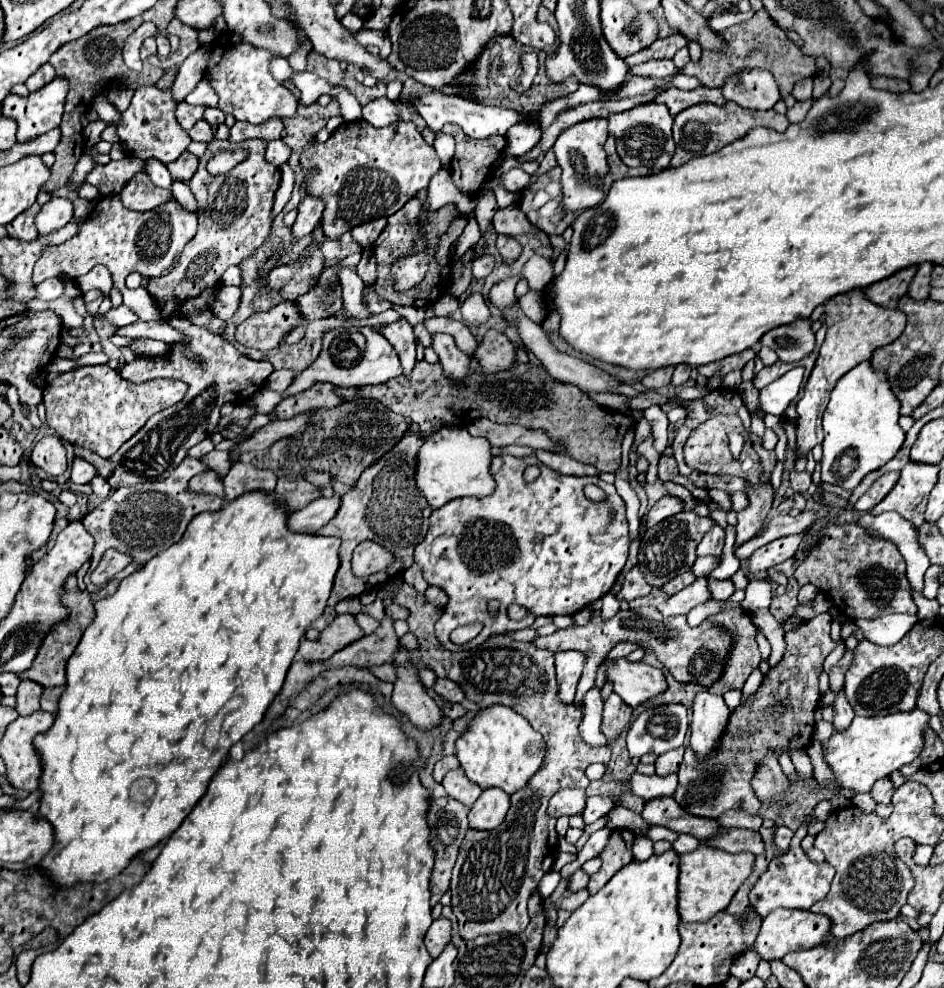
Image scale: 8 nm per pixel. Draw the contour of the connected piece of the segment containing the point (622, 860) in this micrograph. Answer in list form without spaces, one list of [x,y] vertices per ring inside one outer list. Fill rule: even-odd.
[[[626,828],[612,830],[612,836],[610,836],[606,848],[600,852],[602,866],[588,882],[590,894],[596,894],[622,866],[626,866],[634,860],[632,844],[634,844],[634,834],[630,830],[626,830]]]

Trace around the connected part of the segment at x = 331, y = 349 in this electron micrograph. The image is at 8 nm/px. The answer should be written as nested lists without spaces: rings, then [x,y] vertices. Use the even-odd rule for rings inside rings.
[[[332,328],[322,332],[322,350],[316,362],[308,370],[304,370],[304,374],[300,374],[282,396],[268,388],[262,388],[260,392],[256,392],[256,396],[252,396],[252,402],[256,404],[260,414],[270,414],[282,398],[290,394],[298,394],[316,382],[332,382],[342,388],[352,388],[352,386],[364,386],[364,384],[382,384],[400,374],[402,374],[402,366],[400,366],[398,352],[374,328]],[[364,338],[366,338],[366,348],[364,348]]]

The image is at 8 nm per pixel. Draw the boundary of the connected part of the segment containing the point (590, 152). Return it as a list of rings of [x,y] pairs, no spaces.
[[[590,118],[584,122],[578,122],[558,136],[556,144],[552,146],[558,164],[562,168],[562,206],[566,212],[578,212],[588,210],[596,206],[604,198],[602,180],[608,174],[608,162],[604,152],[604,142],[608,138],[608,122],[606,118]]]

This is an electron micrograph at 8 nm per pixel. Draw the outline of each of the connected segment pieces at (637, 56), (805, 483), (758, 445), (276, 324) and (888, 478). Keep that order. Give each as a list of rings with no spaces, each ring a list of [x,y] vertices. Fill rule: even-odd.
[[[677,33],[666,38],[657,39],[648,48],[626,57],[624,61],[629,66],[633,66],[652,59],[672,59],[680,48],[683,48],[688,44],[689,40]]]
[[[793,468],[790,472],[790,486],[794,488],[794,492],[800,492],[800,494],[804,494],[808,488],[810,488],[810,484],[812,484],[812,478],[810,478],[810,474],[806,470],[802,471],[802,474]]]
[[[754,436],[754,450],[758,452],[760,462],[762,462],[762,474],[760,474],[760,478],[766,482],[766,480],[770,480],[770,474],[772,474],[776,462],[778,462],[778,460],[776,460],[776,454],[770,452],[770,450],[766,450],[766,448],[762,446],[762,440],[760,440],[758,436]]]
[[[282,302],[268,312],[256,312],[236,328],[236,340],[248,348],[272,350],[280,346],[290,330],[302,320],[296,302]]]
[[[888,472],[888,474],[884,474],[882,478],[878,478],[872,486],[870,486],[870,490],[856,502],[856,510],[860,510],[860,512],[868,512],[868,510],[872,510],[888,492],[890,492],[890,488],[894,488],[894,484],[896,484],[896,480],[898,480],[898,472]]]

